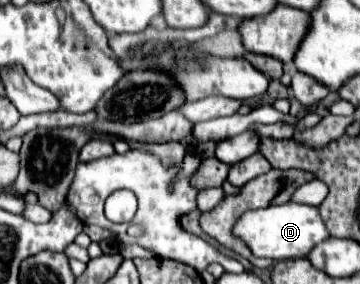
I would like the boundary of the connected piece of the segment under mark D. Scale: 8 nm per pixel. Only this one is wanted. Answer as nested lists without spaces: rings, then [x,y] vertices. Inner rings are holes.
[[[288,202],[280,206],[268,206],[262,210],[244,212],[234,224],[234,236],[240,238],[256,258],[288,260],[288,258],[306,256],[306,252],[310,252],[314,244],[326,240],[328,232],[314,206]]]

